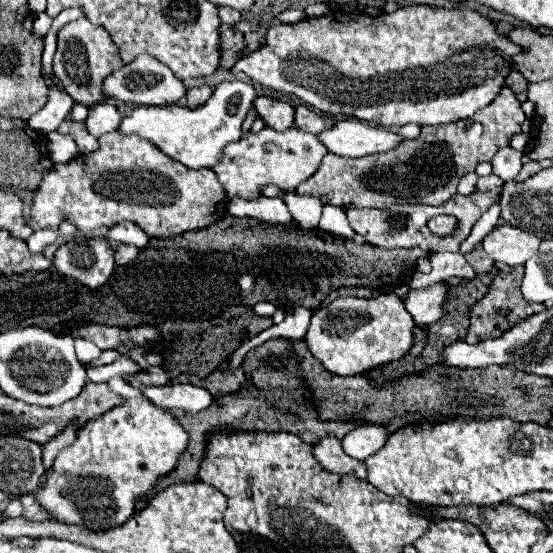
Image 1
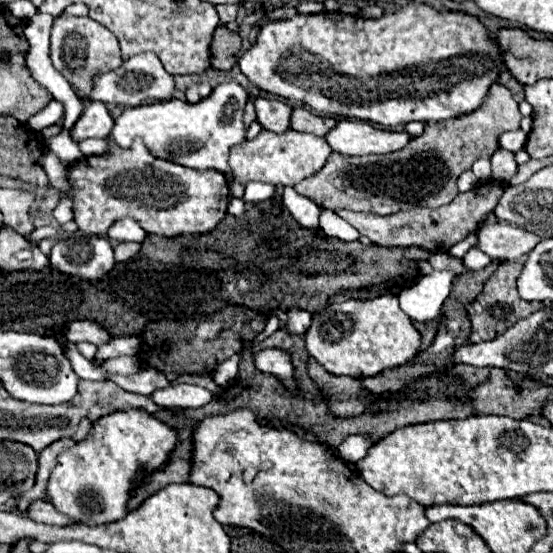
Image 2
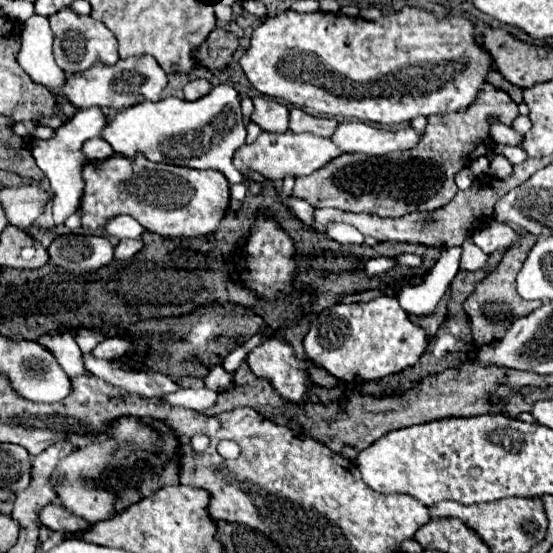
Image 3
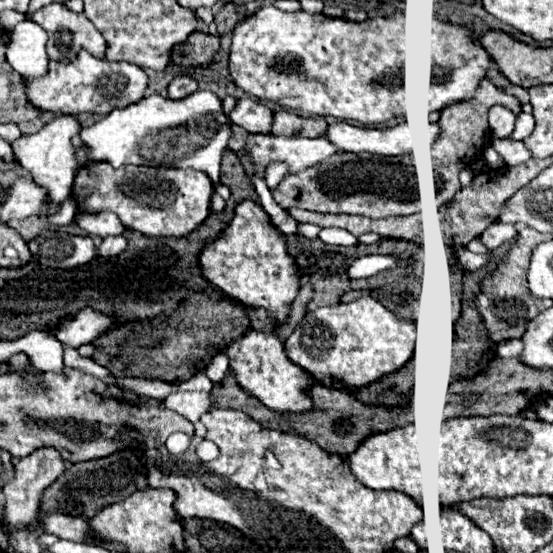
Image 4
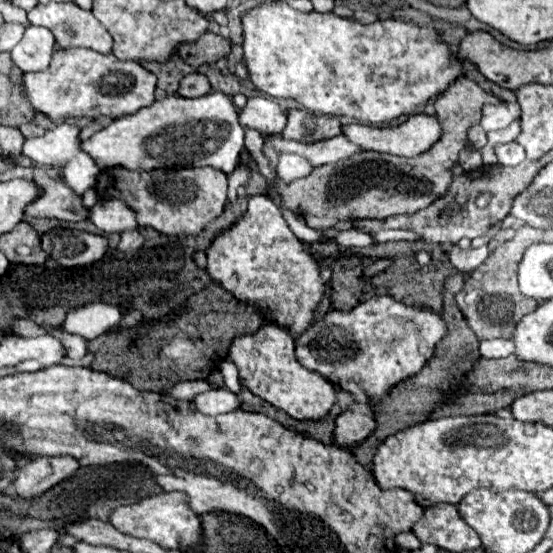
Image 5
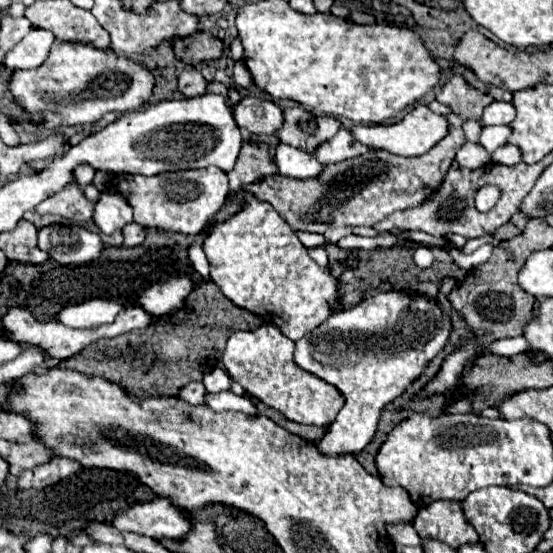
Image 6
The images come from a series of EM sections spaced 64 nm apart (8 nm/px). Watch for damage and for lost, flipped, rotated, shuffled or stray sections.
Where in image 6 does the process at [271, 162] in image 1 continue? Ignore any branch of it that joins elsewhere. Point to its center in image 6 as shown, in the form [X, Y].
[343, 147]

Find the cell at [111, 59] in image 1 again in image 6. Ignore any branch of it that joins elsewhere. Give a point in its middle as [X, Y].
[71, 24]

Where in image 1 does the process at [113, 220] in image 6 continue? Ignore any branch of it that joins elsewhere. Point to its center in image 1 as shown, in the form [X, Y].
[127, 232]

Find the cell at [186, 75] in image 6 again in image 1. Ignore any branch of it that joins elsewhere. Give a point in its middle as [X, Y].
[197, 96]

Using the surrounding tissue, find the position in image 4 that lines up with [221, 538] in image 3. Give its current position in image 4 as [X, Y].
[195, 539]

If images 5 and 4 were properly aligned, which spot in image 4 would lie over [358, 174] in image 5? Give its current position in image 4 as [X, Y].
[348, 174]

